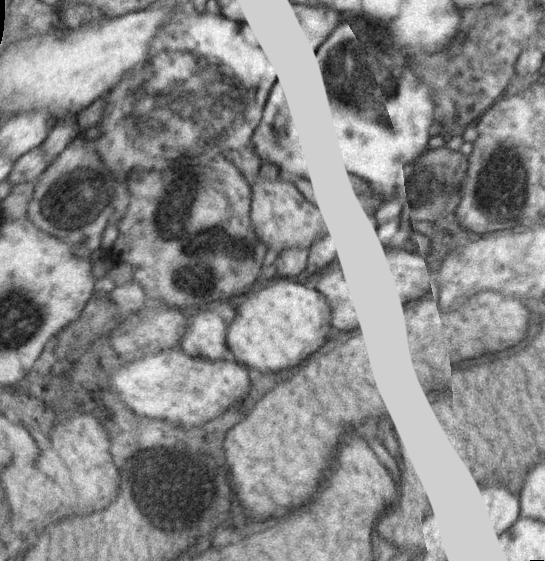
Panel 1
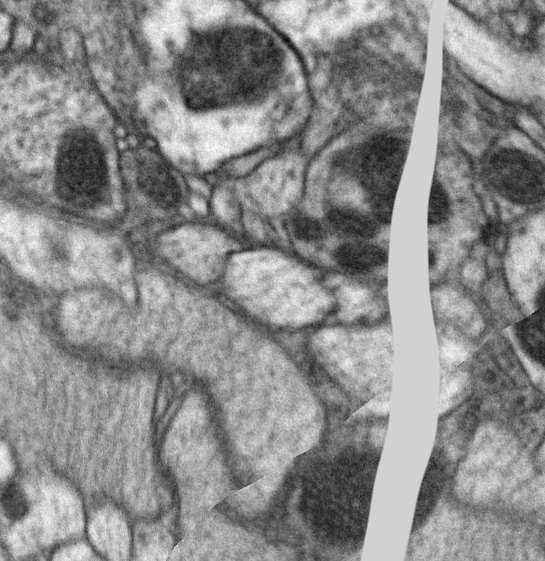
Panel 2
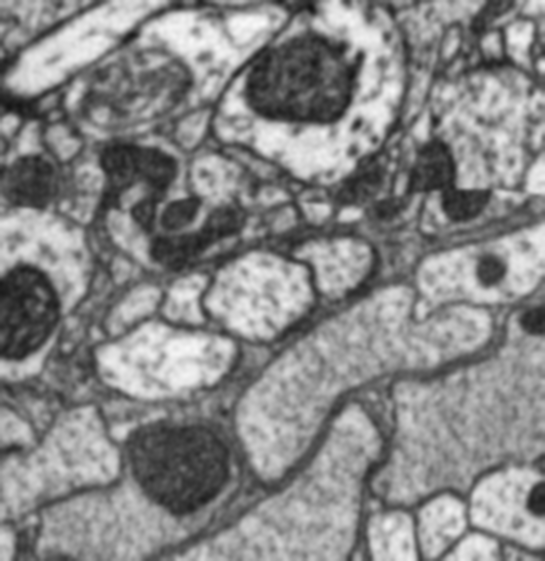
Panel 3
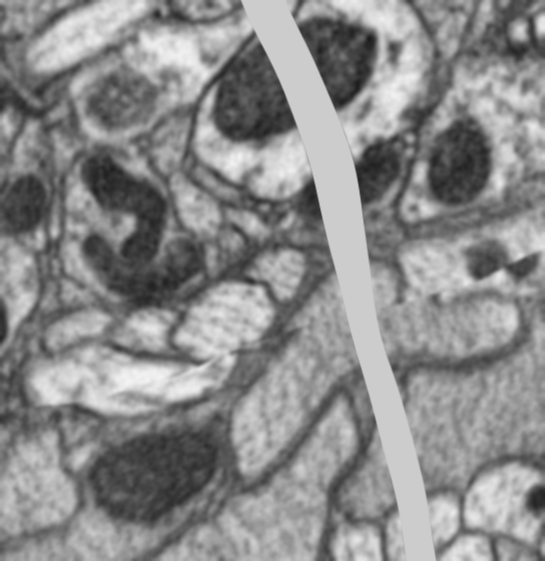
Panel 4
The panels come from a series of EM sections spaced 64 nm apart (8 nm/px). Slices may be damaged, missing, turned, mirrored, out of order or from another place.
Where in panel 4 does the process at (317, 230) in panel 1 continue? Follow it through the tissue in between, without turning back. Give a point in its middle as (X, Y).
(199, 212)

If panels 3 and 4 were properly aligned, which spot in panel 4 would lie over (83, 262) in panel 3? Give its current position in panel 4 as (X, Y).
(31, 287)

